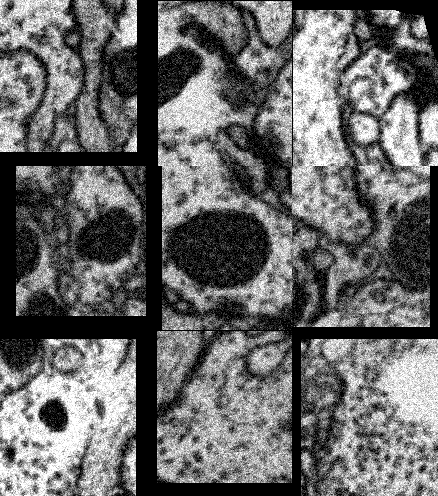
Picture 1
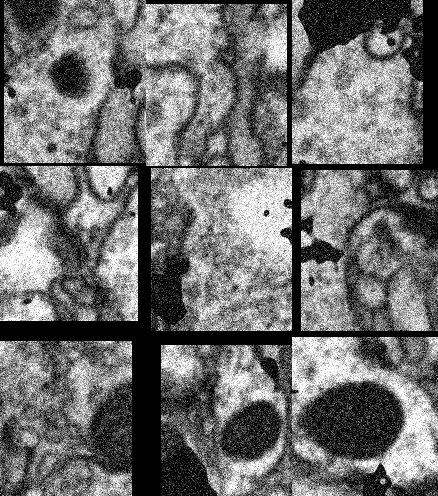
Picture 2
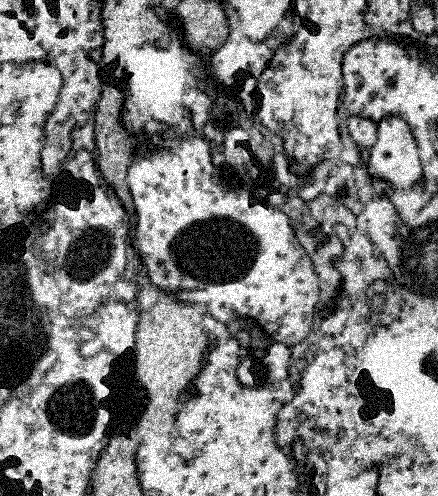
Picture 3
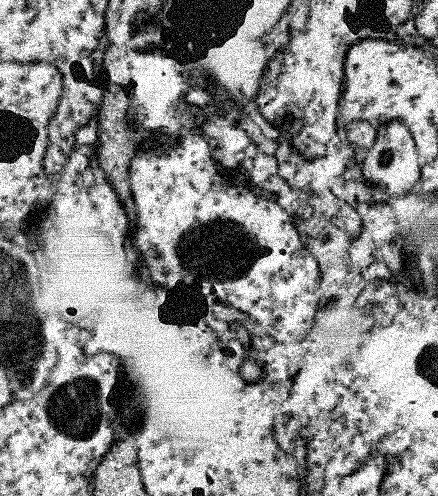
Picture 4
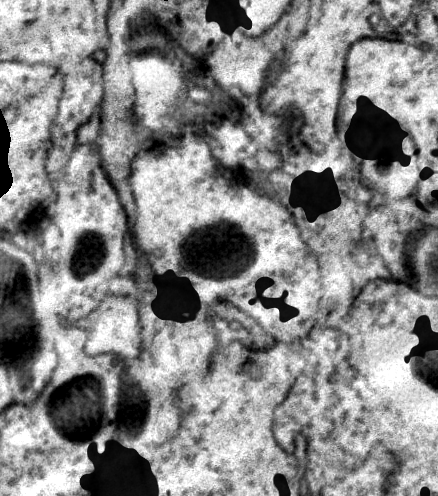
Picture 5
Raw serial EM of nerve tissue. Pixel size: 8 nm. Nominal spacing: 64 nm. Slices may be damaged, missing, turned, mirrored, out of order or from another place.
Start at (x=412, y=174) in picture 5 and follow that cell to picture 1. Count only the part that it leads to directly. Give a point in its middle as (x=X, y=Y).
(x=399, y=128)

